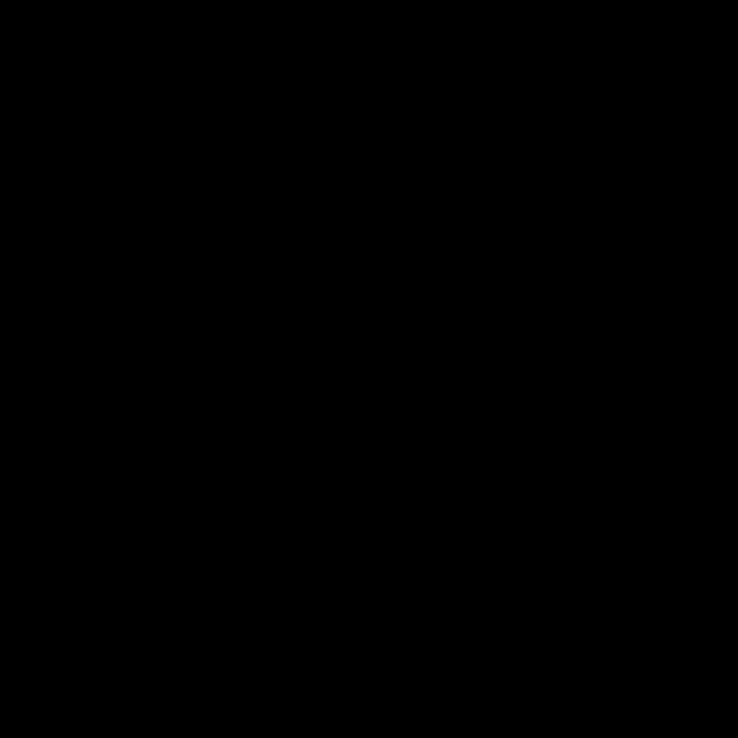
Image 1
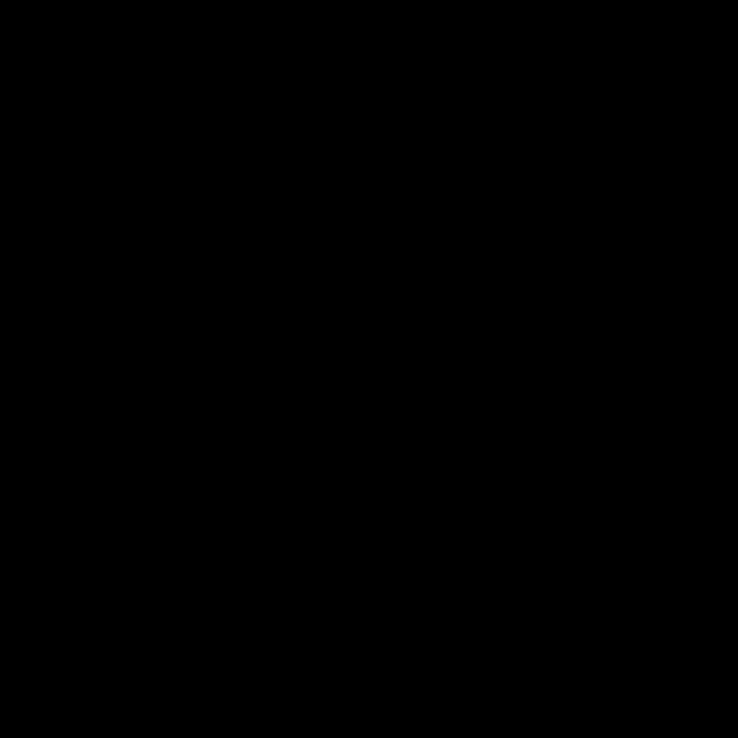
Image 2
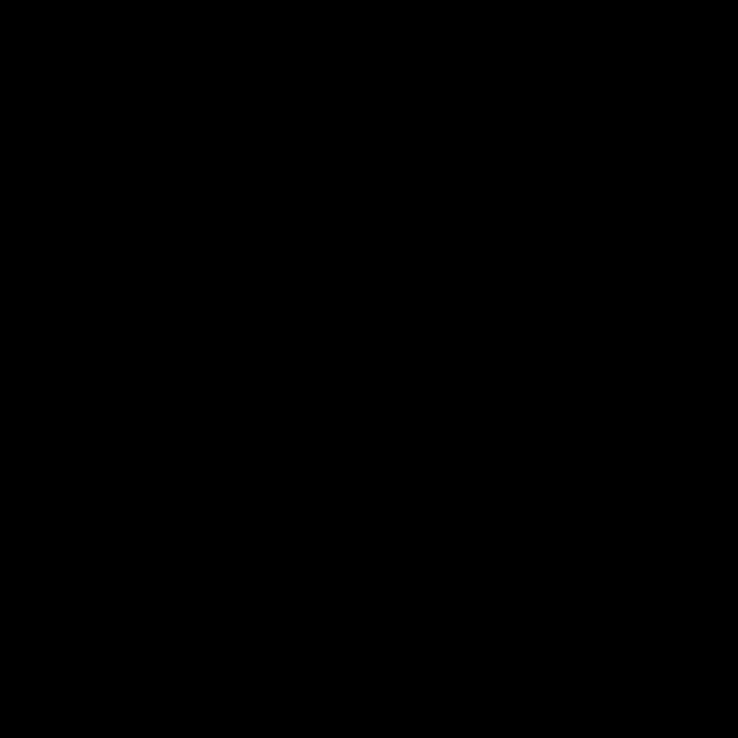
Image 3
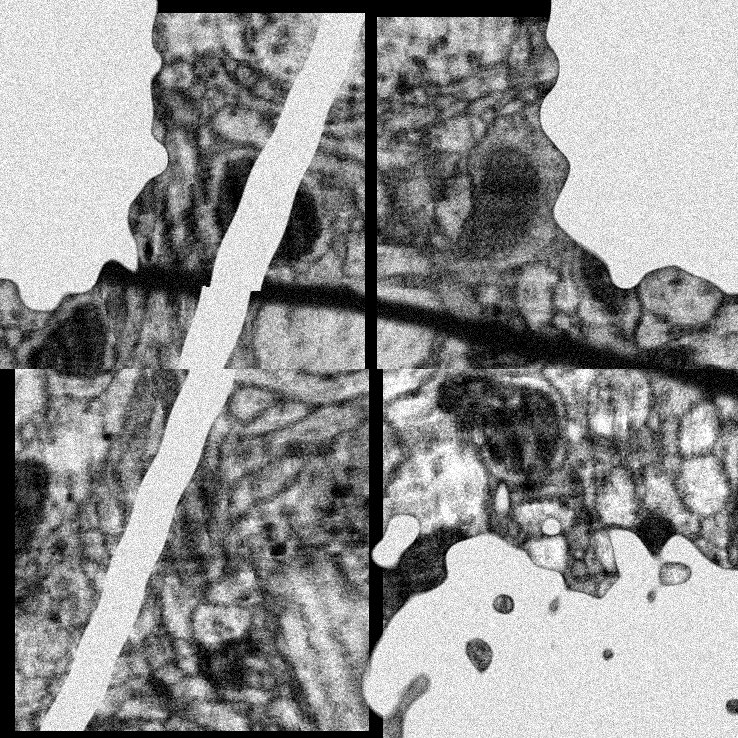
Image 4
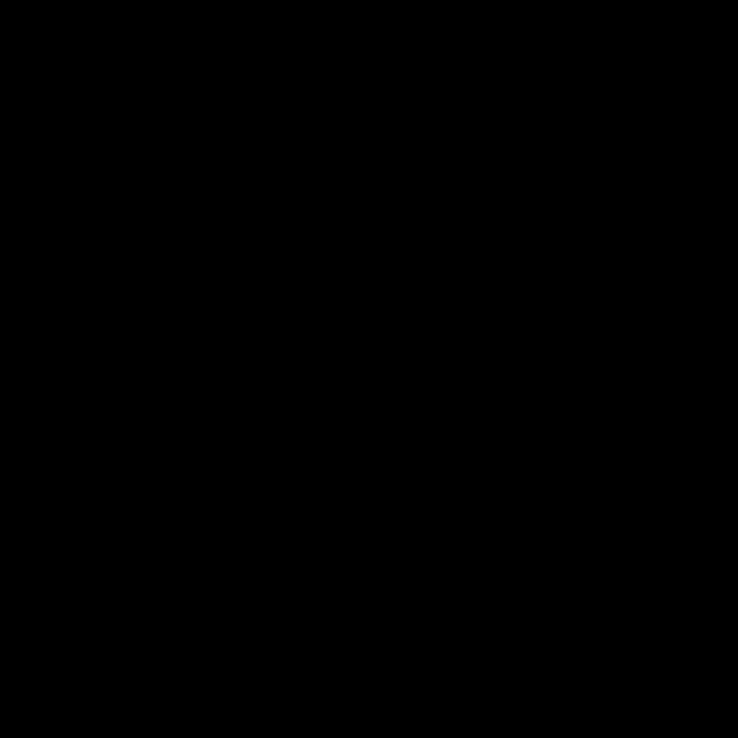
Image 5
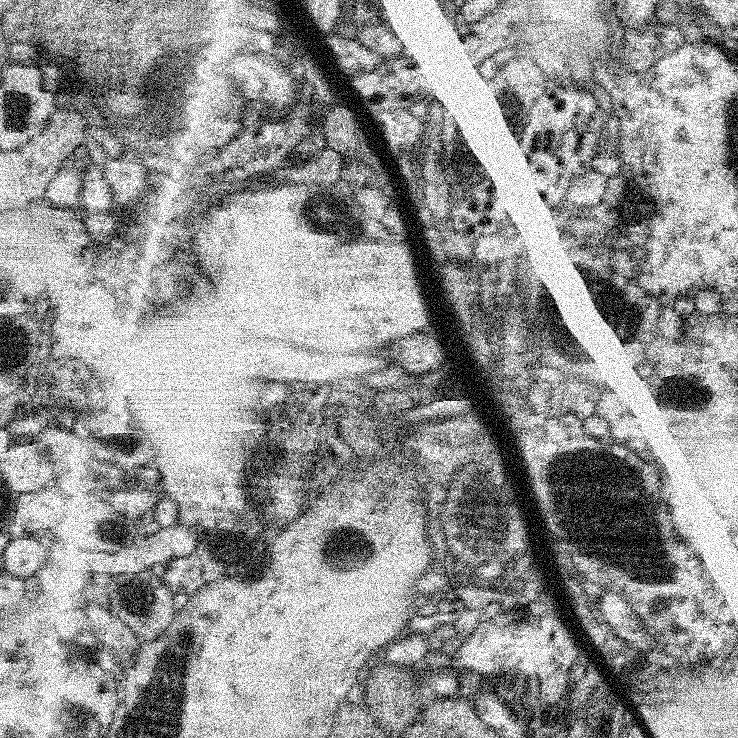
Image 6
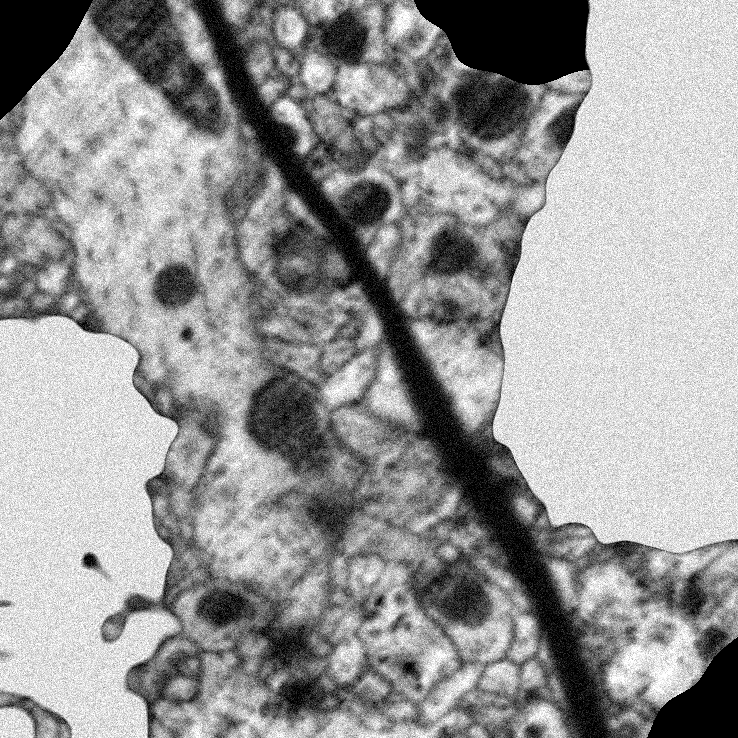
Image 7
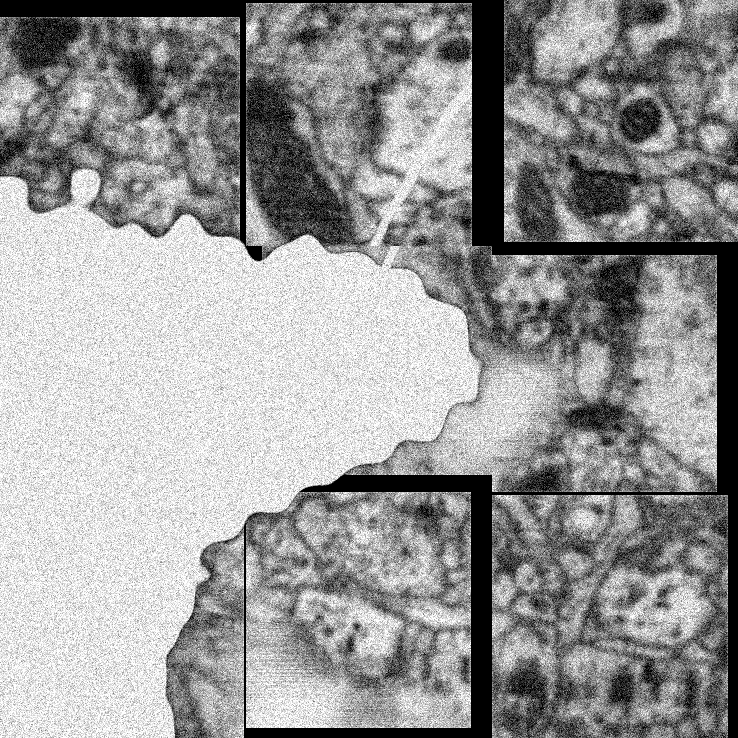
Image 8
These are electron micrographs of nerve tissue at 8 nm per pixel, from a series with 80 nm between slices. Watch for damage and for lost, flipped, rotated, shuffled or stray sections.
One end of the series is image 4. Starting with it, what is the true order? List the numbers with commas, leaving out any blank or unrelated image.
4, 6, 7, 8

